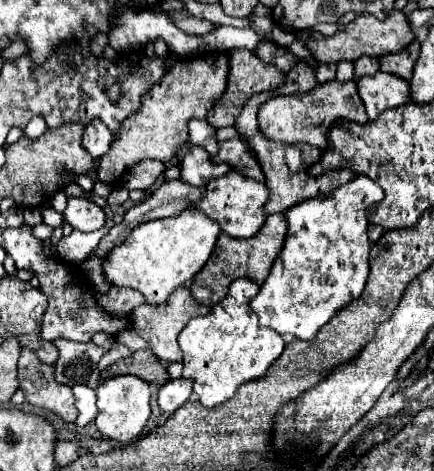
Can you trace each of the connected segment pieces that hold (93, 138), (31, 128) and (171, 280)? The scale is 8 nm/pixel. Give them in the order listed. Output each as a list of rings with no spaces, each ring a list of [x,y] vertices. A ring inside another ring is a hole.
[[[92,121],[92,125],[86,125],[82,145],[90,155],[94,155],[94,159],[106,155],[110,149],[110,143],[112,143],[112,133],[102,121]]]
[[[34,117],[34,119],[24,127],[24,135],[26,135],[28,139],[36,139],[36,137],[40,137],[46,129],[48,129],[48,127],[46,127],[44,119],[42,119],[42,117]]]
[[[184,209],[176,217],[144,223],[136,227],[120,247],[112,249],[108,259],[104,259],[106,279],[118,287],[138,289],[148,303],[162,303],[174,289],[190,281],[204,267],[218,235],[220,225],[198,209]]]

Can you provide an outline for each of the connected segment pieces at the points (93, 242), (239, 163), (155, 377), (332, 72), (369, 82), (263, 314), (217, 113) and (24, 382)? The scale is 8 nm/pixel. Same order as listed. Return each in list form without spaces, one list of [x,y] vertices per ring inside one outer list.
[[[106,229],[100,231],[92,231],[92,233],[84,233],[84,231],[72,231],[68,237],[62,237],[60,243],[56,245],[58,255],[68,261],[68,263],[82,263],[86,261],[86,257],[90,257],[100,243],[100,237],[104,237]]]
[[[244,139],[222,141],[218,155],[214,155],[214,161],[230,163],[236,171],[242,171],[246,177],[252,177],[256,181],[266,181],[256,155],[252,155],[252,149],[250,149],[248,141],[244,141]]]
[[[136,351],[132,357],[124,359],[124,375],[136,375],[152,385],[166,385],[168,371],[166,363],[160,363],[152,351]]]
[[[318,63],[316,69],[316,79],[318,83],[325,83],[334,80],[336,77],[336,64]]]
[[[378,71],[376,75],[360,77],[356,85],[370,119],[376,119],[386,109],[400,107],[410,101],[410,83],[390,73]]]
[[[358,175],[330,195],[302,201],[286,211],[288,233],[280,257],[260,293],[250,301],[260,325],[268,325],[280,335],[312,341],[344,305],[358,299],[368,279],[368,211],[384,199],[384,191],[372,179]]]
[[[232,49],[232,51],[230,51],[228,87],[226,87],[222,99],[210,109],[206,121],[208,121],[212,127],[216,127],[216,129],[234,125],[236,119],[238,119],[238,115],[240,115],[240,109],[244,107],[244,103],[246,103],[252,95],[278,89],[278,85],[282,85],[284,79],[286,79],[286,75],[280,73],[280,69],[276,69],[276,67],[272,67],[272,65],[266,65],[266,63],[260,61],[252,51],[248,51],[248,49]]]
[[[24,347],[18,361],[18,381],[20,389],[36,407],[54,411],[66,423],[74,423],[78,409],[74,407],[72,389],[68,385],[60,385],[54,379],[54,365],[40,363],[32,349]]]

